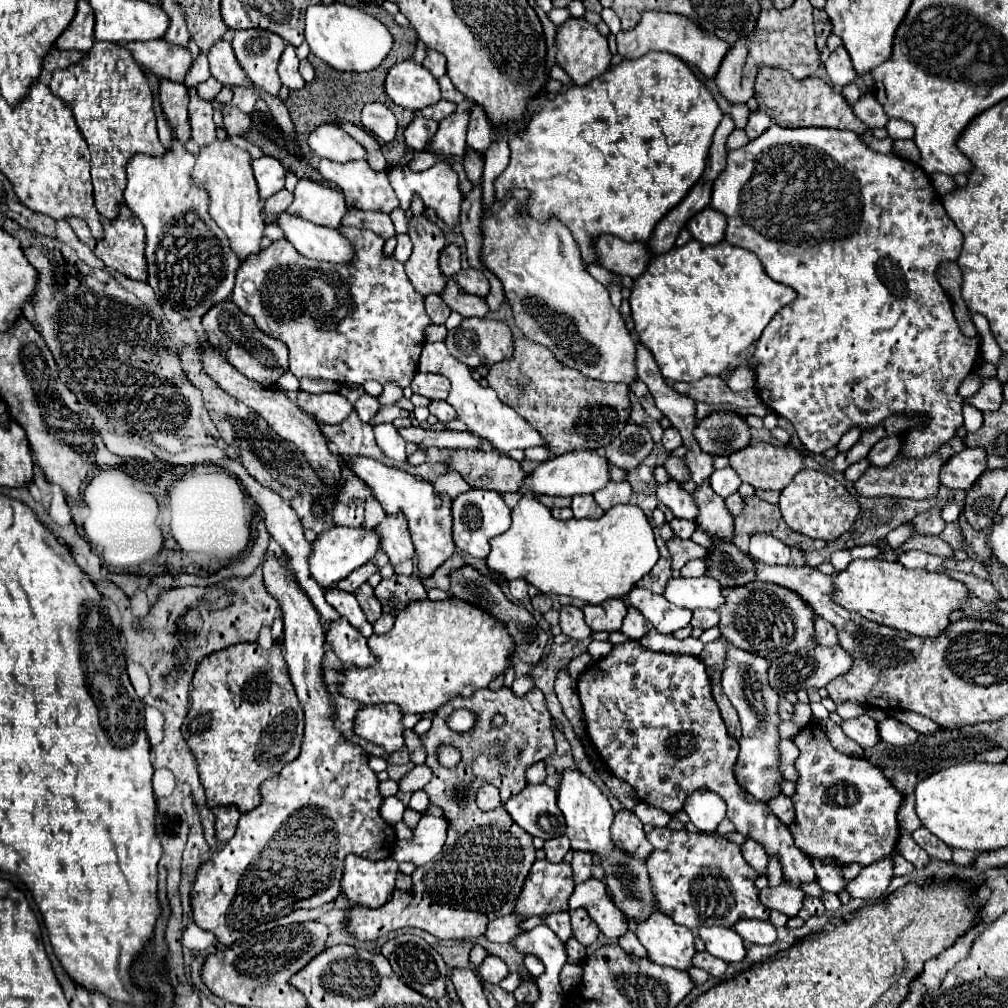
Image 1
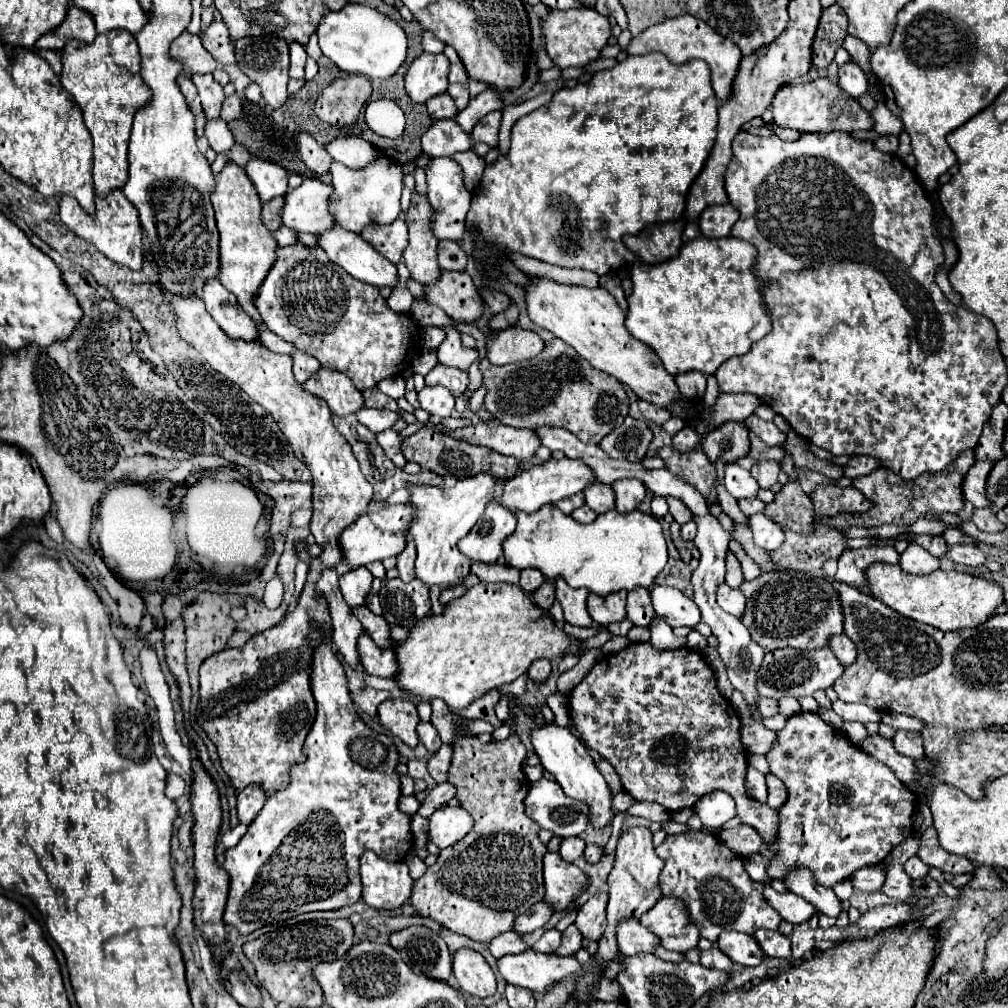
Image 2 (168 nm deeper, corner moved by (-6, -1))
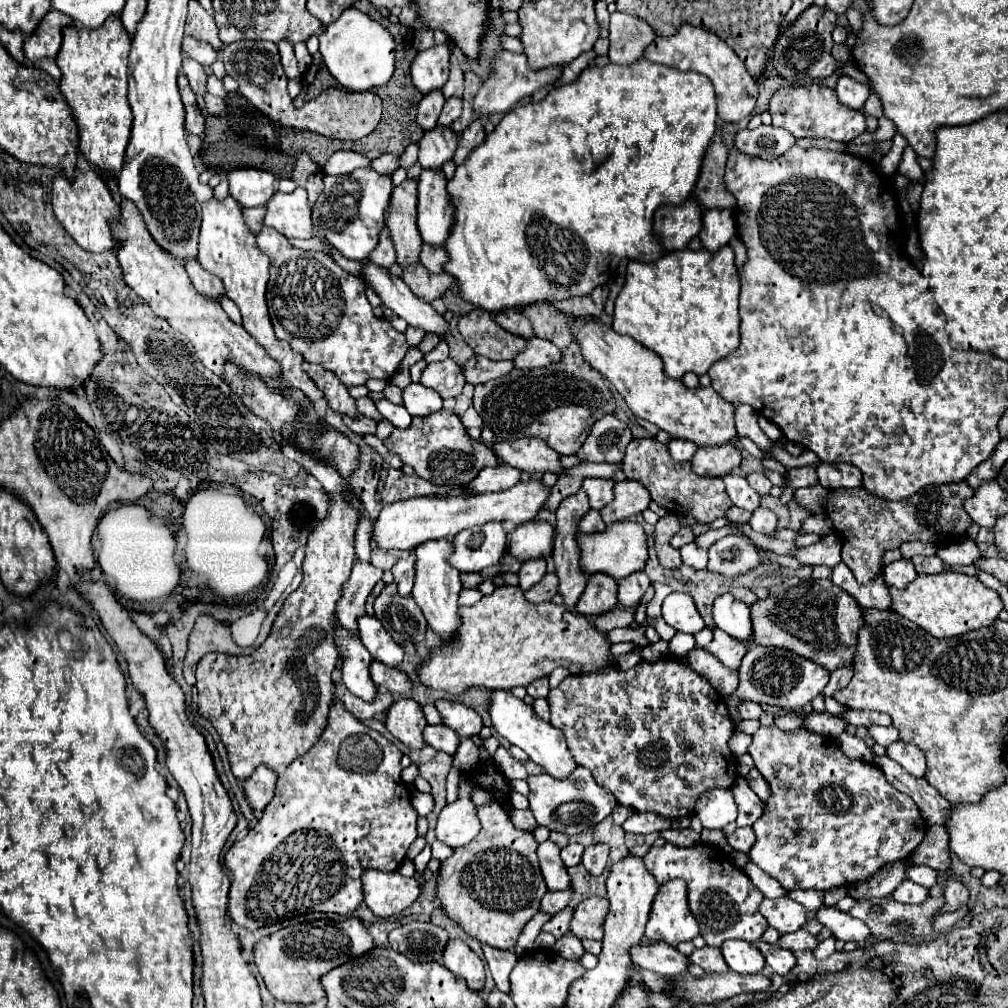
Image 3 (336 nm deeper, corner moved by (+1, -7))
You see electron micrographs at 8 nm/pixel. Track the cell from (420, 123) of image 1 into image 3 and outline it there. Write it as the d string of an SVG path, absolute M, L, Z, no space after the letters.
M437 125L429 131L419 141L419 163L421 167L427 169L441 169L441 165L449 159L453 159L457 151L459 139L457 133L451 127Z

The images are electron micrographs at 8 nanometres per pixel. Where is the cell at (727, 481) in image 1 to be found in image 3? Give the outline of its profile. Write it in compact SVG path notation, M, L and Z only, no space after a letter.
M729 473L723 477L725 487L727 487L727 495L731 497L733 505L747 509L747 511L755 511L759 507L759 495L757 491L753 491L753 487L747 483L745 475L741 473Z

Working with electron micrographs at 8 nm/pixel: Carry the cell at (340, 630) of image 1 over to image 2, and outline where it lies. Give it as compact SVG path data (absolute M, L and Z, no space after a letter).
M364 633L358 639L358 651L360 651L360 657L362 657L364 671L368 675L380 675L380 677L388 677L388 679L394 679L396 677L398 663L396 663L396 655L394 655L392 649L380 649Z

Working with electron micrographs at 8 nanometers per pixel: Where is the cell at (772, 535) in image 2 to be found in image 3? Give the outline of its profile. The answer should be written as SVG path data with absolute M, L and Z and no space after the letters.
M759 507L759 509L753 513L753 517L751 517L749 525L751 525L751 529L753 529L753 531L757 531L757 533L761 533L761 535L765 535L765 537L769 537L769 535L775 531L777 517L775 517L775 513L773 513L773 511Z

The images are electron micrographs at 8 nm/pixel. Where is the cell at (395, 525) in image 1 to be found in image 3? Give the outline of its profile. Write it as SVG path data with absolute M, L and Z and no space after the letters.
M413 551L405 557L401 557L395 565L393 565L393 575L395 575L395 583L397 583L397 589L401 595L409 595L411 587L413 587Z

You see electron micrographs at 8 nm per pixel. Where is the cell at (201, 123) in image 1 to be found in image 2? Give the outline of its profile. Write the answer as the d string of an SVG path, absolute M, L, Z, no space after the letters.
M192 75L194 85L198 87L198 95L202 99L202 109L206 119L216 119L220 117L220 109L222 109L222 101L224 101L224 91L222 85L214 81L212 75Z

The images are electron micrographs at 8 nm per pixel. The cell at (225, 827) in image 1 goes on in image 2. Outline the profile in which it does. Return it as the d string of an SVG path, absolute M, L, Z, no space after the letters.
M250 785L238 793L238 817L242 823L250 825L254 817L260 813L260 809L266 803L266 793L260 789L260 785Z

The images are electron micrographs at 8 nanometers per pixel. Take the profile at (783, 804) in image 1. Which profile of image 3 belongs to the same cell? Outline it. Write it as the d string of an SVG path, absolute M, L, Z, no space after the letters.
M751 769L749 773L747 773L747 783L749 783L749 787L761 797L761 801L767 801L769 799L769 795L771 795L771 789L769 789L769 785L767 785L767 781L763 779L763 775L757 771L757 769Z

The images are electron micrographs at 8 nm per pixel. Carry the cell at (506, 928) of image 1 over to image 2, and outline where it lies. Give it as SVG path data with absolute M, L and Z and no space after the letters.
M540 901L540 903L532 905L532 909L530 909L528 913L524 913L524 915L520 915L520 917L516 919L514 931L522 933L522 935L532 933L534 929L538 929L538 927L546 925L546 921L548 921L552 915L554 915L552 905L548 905L546 901Z

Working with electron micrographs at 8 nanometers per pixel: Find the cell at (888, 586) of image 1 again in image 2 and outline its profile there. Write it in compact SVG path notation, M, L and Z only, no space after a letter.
M872 565L868 571L870 593L892 607L894 611L914 621L932 625L940 631L958 631L964 627L976 627L988 621L996 607L1004 603L1004 591L996 581L976 577L960 571L936 569L928 575L904 573L898 565Z

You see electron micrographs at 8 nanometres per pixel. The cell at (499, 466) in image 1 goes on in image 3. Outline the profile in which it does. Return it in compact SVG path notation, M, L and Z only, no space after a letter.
M445 409L427 417L413 417L407 431L395 429L393 435L385 439L385 447L399 455L405 465L411 465L419 477L443 487L463 487L473 481L483 467L499 465L497 455L493 455L493 451L481 441L473 441L469 435L465 435L465 427L461 425L459 417Z

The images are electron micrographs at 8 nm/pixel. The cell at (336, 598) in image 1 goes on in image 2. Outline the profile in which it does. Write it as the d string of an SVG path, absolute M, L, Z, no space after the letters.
M356 607L352 609L352 613L360 619L360 623L364 625L366 633L372 637L372 641L382 647L382 649L392 649L392 637L390 637L390 625L384 621L382 615L374 615L368 607Z

